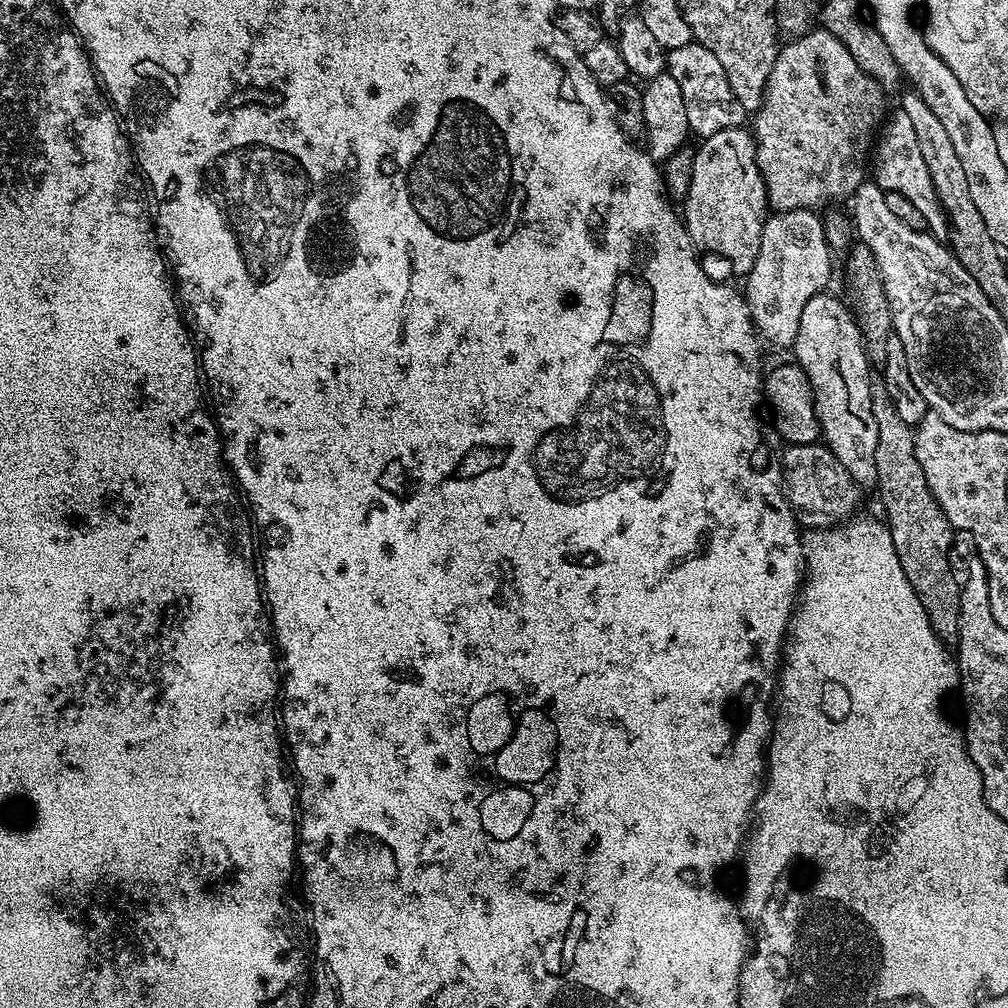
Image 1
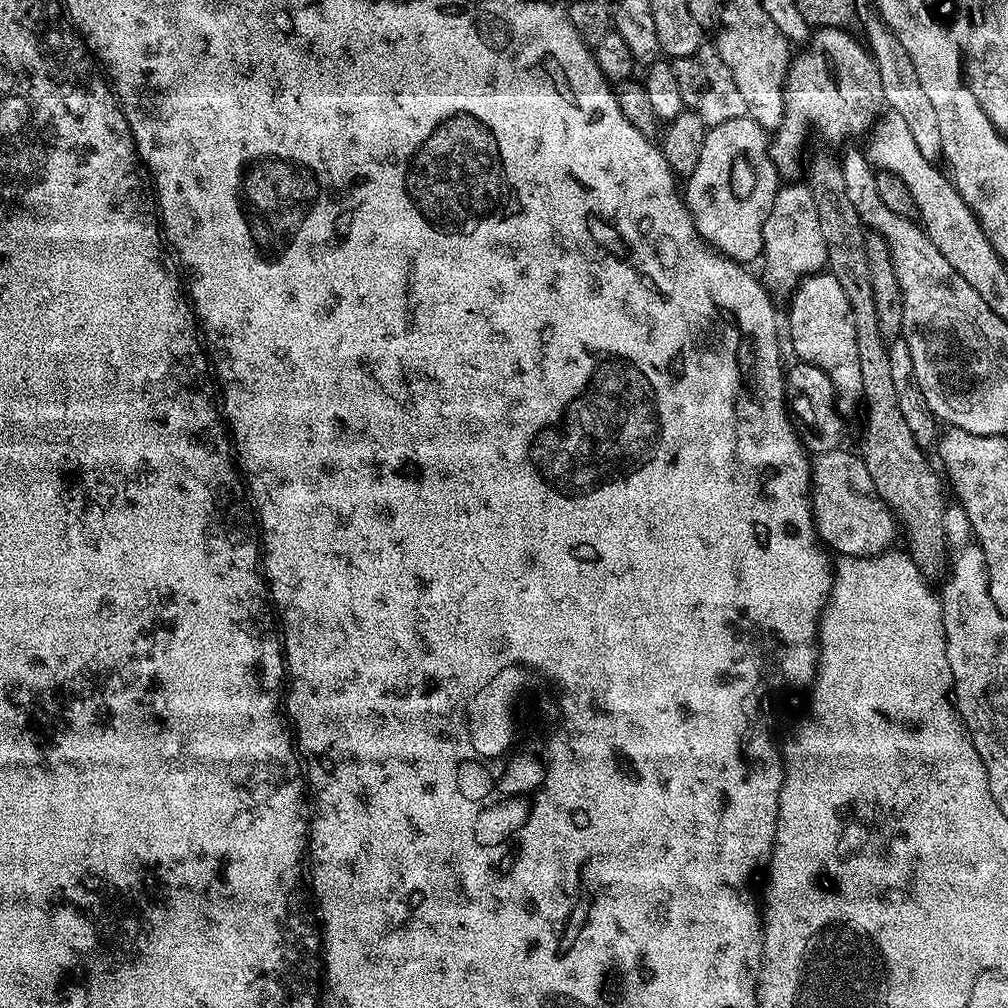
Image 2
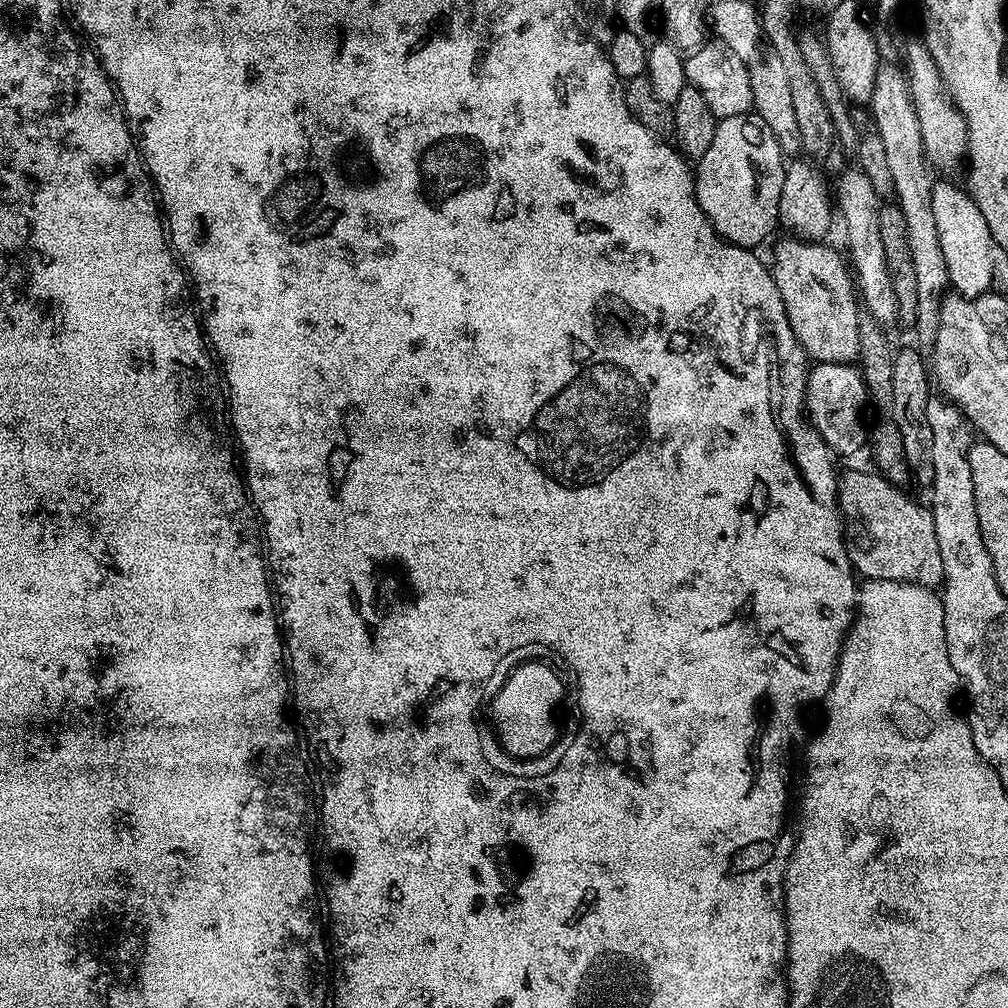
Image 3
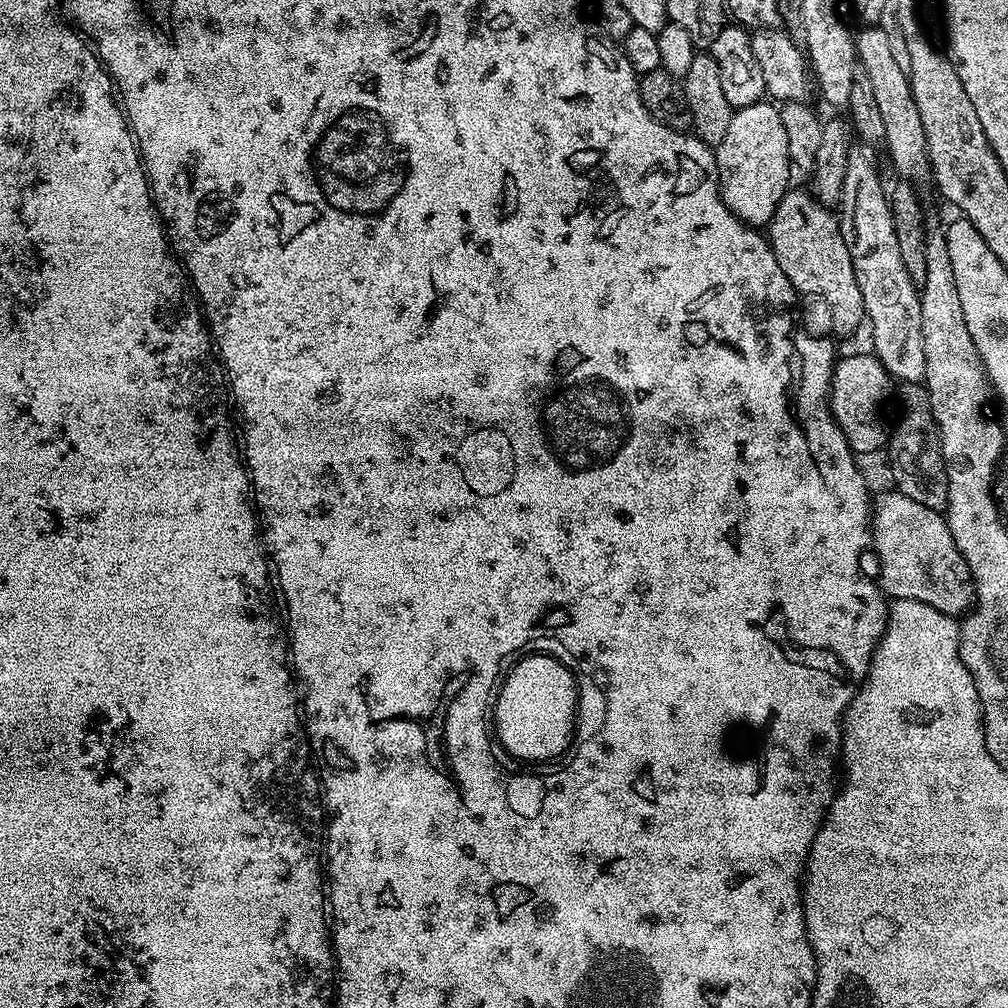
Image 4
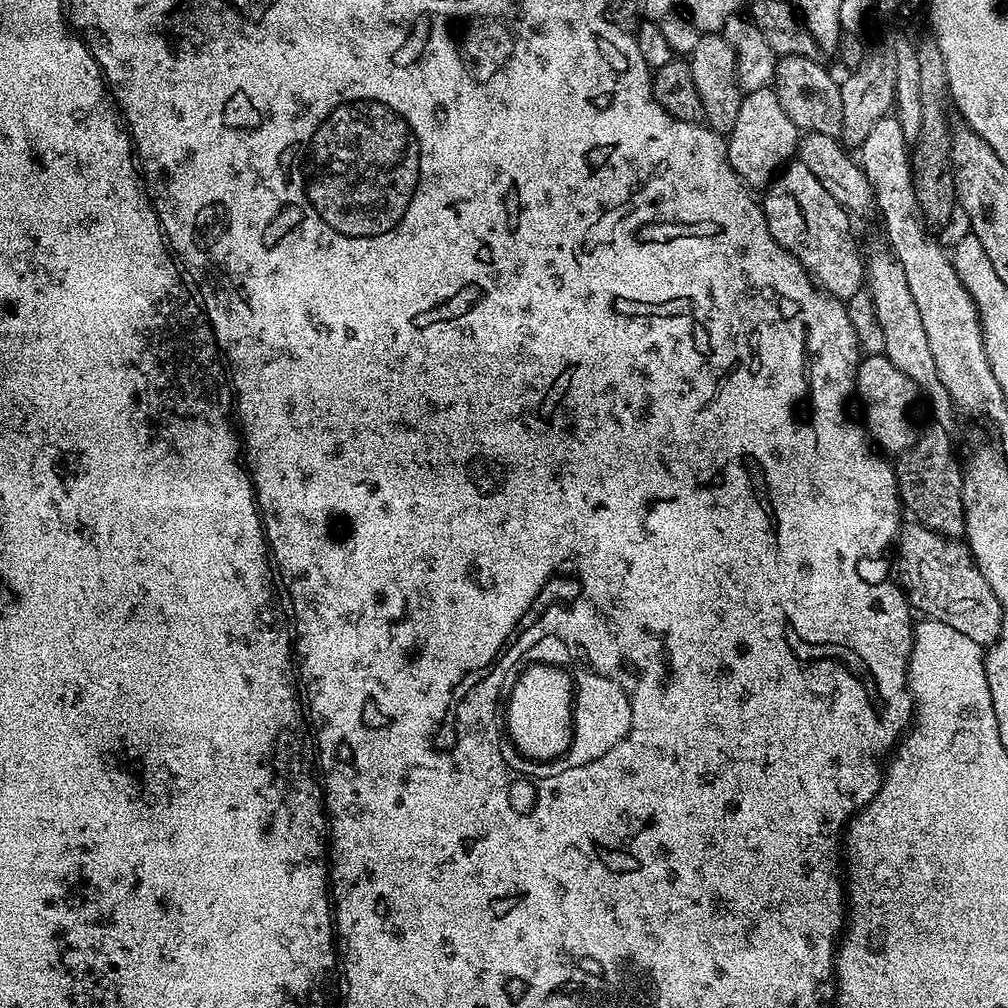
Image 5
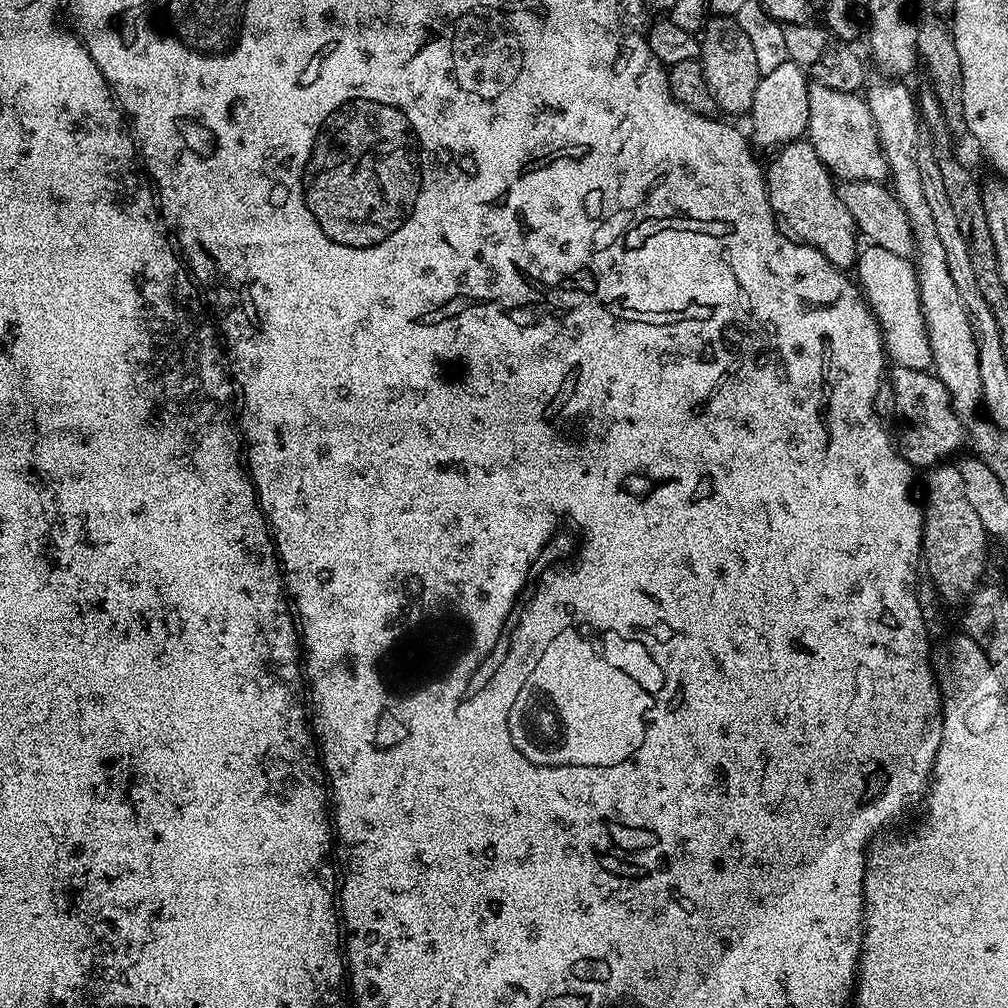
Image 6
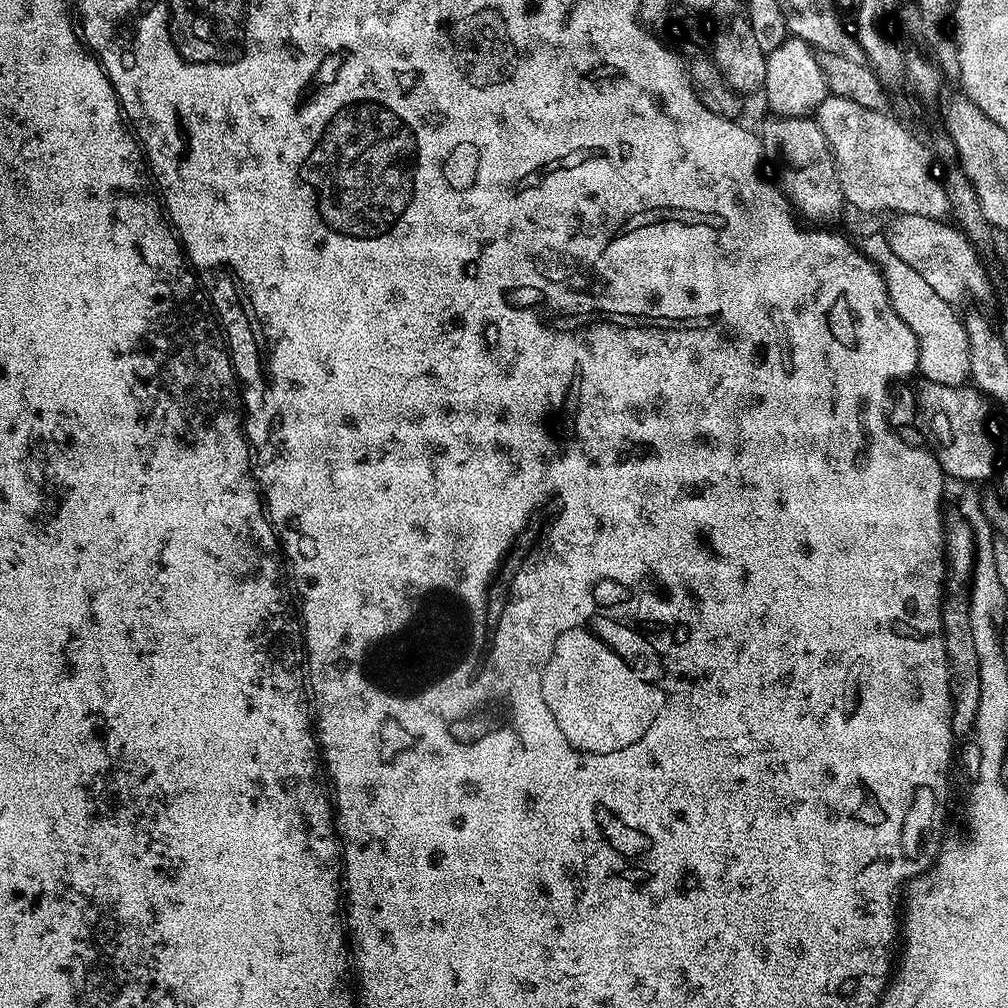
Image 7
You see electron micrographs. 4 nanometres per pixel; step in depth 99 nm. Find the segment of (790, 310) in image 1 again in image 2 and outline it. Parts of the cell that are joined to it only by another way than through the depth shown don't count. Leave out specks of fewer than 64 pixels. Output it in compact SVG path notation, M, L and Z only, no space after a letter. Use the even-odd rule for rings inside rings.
M804 182L785 183L776 191L770 218L764 223L764 287L772 294L791 293L805 276L815 276L827 263L826 241L822 239L822 225L818 223L812 191Z

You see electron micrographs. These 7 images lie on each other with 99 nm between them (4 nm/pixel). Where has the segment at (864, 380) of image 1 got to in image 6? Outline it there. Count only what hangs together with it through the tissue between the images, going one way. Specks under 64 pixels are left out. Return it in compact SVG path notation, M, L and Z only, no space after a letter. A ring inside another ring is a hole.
M801 138L783 145L773 156L776 157L766 164L768 197L782 234L818 250L835 268L851 269L858 255L858 229L854 218L850 218L850 210L846 210L842 202L837 185L832 185L834 180L828 167L818 158L818 150L814 150L807 138Z

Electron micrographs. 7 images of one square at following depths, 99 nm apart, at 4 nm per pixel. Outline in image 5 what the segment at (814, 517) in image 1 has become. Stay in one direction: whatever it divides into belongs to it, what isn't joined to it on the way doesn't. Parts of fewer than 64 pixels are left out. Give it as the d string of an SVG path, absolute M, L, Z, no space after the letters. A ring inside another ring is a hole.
M919 522L905 523L901 527L898 537L900 548L900 580L908 603L917 613L923 614L927 619L946 622L946 626L954 626L966 634L966 638L974 638L981 646L987 646L998 638L1002 626L1002 606L998 606L998 598L994 590L990 590L990 582L982 578L982 570L978 570L976 559L972 556L967 543L950 536L940 536L934 530Z

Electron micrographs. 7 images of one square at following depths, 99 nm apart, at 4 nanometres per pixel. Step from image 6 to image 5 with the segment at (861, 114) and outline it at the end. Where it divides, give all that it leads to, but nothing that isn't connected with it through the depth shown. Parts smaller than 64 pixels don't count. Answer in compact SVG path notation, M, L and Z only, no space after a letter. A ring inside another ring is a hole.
M781 56L776 62L776 78L774 81L774 91L776 97L782 102L782 110L790 114L790 122L798 130L805 133L817 132L836 138L840 136L840 127L842 126L842 94L840 93L840 84L835 80L826 69L820 65L819 59L811 60L805 56Z

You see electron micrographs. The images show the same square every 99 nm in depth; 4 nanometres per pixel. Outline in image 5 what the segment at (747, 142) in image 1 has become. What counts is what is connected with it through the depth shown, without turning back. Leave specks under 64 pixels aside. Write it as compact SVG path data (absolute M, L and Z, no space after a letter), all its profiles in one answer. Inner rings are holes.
M771 87L749 92L741 99L738 122L727 133L728 161L749 186L767 185L785 164L797 155L801 133L782 110L782 102Z

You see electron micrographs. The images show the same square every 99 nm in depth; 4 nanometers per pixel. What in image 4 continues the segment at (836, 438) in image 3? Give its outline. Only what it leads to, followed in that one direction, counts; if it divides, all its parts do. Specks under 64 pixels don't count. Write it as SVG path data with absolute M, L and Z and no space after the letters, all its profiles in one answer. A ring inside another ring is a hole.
M871 351L856 352L853 356L842 357L841 360L839 357L833 363L830 411L853 453L876 452L879 448L881 451L887 445L890 432L887 427L884 429L884 403L891 392L893 395L893 377L889 376L882 362Z

